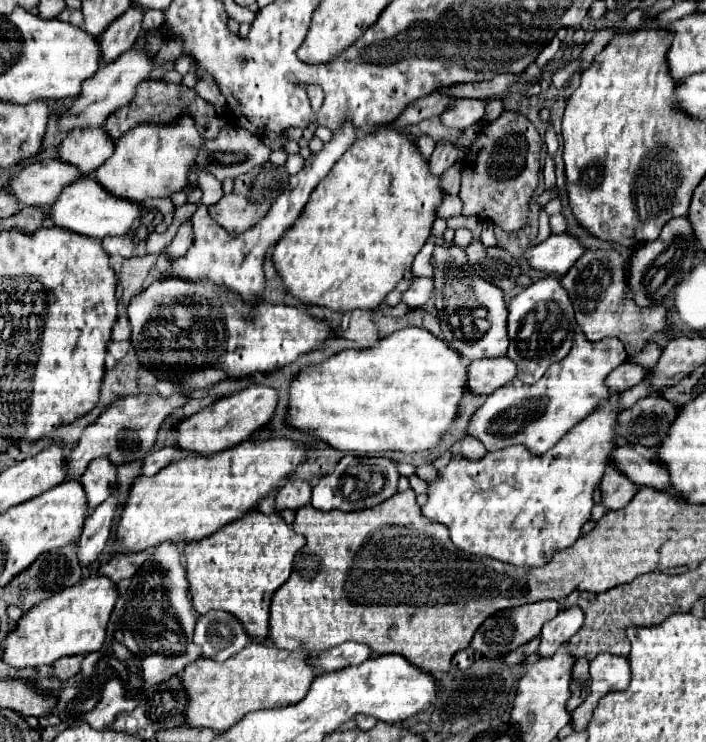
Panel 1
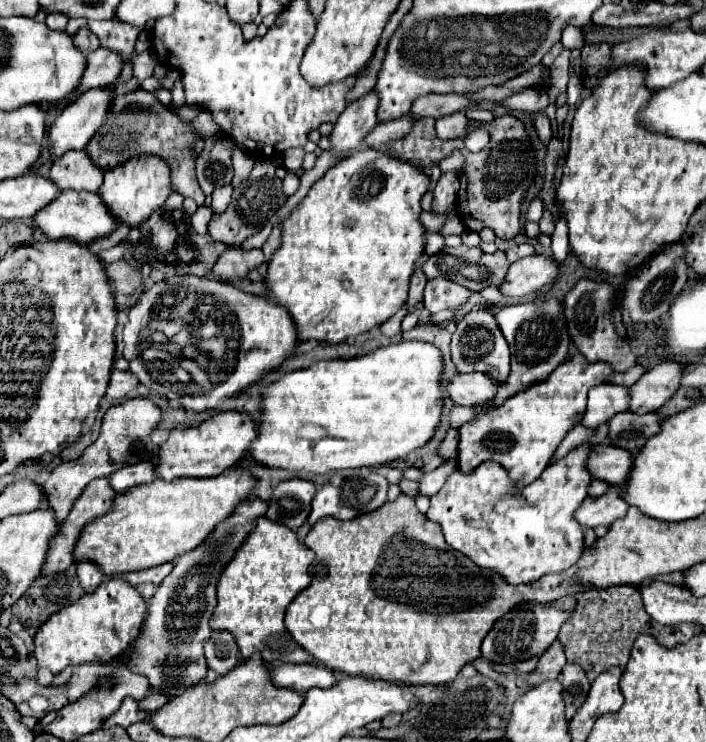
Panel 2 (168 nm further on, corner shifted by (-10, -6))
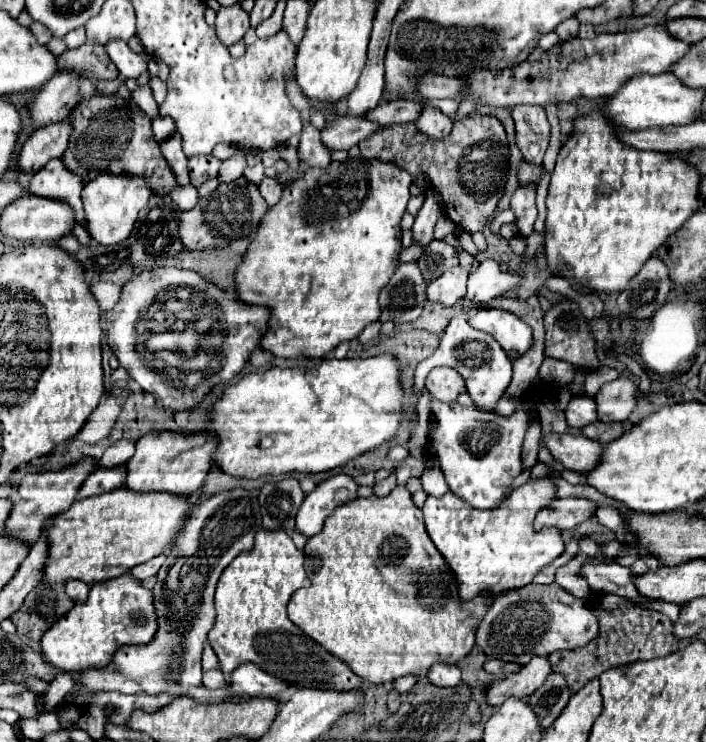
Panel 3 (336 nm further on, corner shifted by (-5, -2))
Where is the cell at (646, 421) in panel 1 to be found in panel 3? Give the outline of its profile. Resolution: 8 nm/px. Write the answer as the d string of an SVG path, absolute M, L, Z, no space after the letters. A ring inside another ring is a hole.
M593 421L591 425L587 425L583 429L583 433L589 437L589 439L595 439L603 445L619 439L623 433L625 433L625 423L617 423L617 421L611 421L611 423L603 423L603 421Z

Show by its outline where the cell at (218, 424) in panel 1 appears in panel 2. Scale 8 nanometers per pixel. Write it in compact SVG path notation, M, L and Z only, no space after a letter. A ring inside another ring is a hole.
M226 411L218 413L196 427L172 429L170 437L158 447L158 463L156 475L164 481L174 481L180 477L218 477L226 469L238 463L238 459L246 453L248 445L256 437L256 425L248 413Z

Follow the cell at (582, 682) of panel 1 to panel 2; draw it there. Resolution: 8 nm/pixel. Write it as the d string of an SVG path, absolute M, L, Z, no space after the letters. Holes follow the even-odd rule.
M566 665L560 673L560 681L562 681L562 695L564 695L564 717L568 717L566 721L570 721L574 717L574 713L578 711L578 707L586 701L588 697L588 687L590 681L586 679L586 673L580 669L580 665Z

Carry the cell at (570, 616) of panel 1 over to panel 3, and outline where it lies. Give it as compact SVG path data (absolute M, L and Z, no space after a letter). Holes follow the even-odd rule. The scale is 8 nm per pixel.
M533 657L519 673L493 681L493 685L487 691L487 701L489 705L497 707L511 695L527 697L545 683L549 673L551 673L549 657Z

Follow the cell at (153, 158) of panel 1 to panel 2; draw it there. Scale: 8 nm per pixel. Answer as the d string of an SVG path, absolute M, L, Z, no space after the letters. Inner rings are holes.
M154 157L132 159L118 165L116 169L104 171L104 183L98 191L102 203L116 217L116 221L128 227L138 227L140 223L144 223L150 217L150 213L154 213L156 209L160 209L160 205L164 205L170 193L172 191L170 191L168 165L164 165L164 161Z

